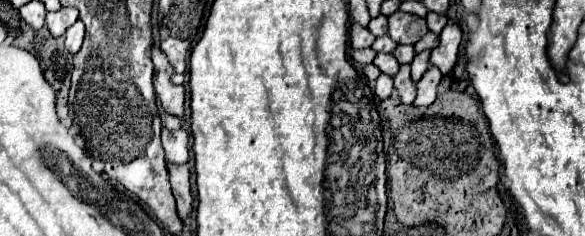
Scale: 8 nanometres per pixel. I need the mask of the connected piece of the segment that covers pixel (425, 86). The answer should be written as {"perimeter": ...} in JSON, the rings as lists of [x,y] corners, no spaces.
{"perimeter":[[[430,65],[430,69],[418,81],[418,95],[416,95],[414,105],[424,105],[426,107],[426,105],[434,103],[434,99],[436,99],[436,87],[438,87],[440,79],[442,79],[442,73],[438,71],[438,67]]]}

